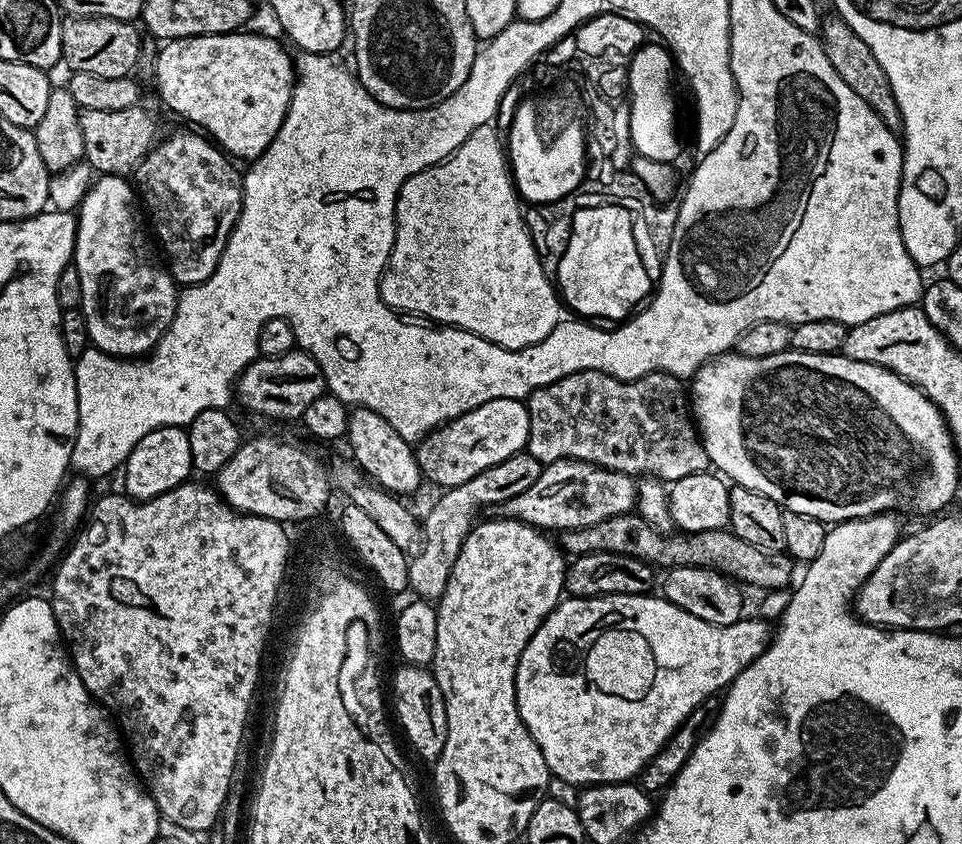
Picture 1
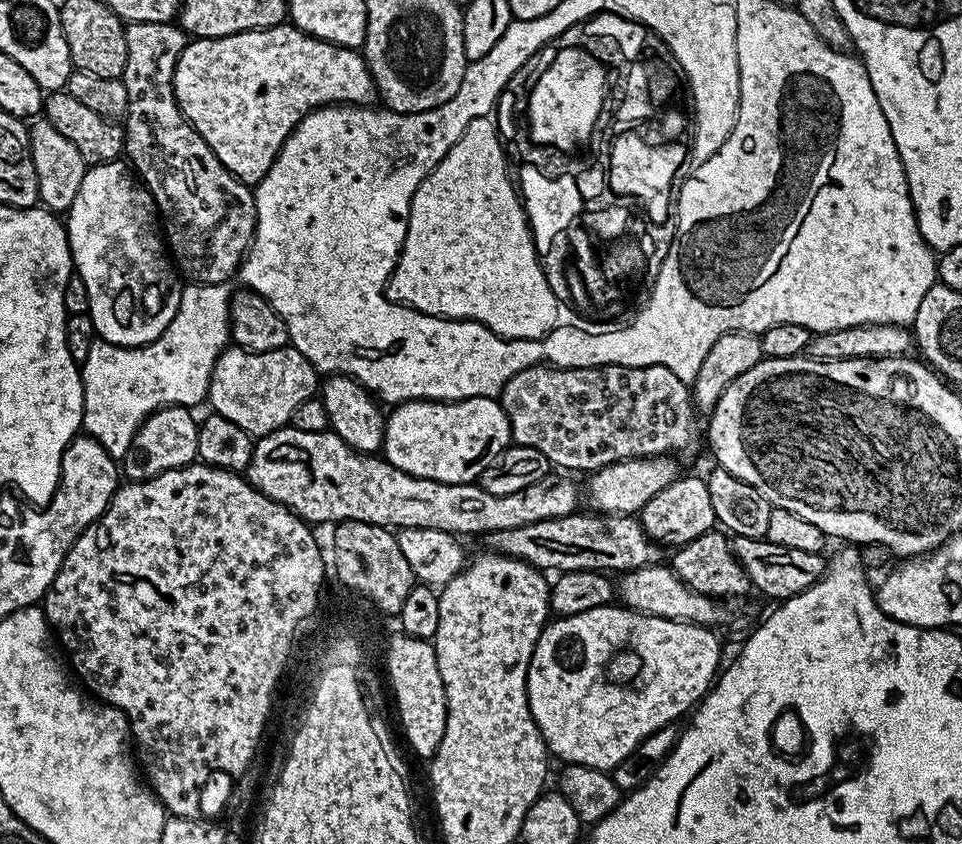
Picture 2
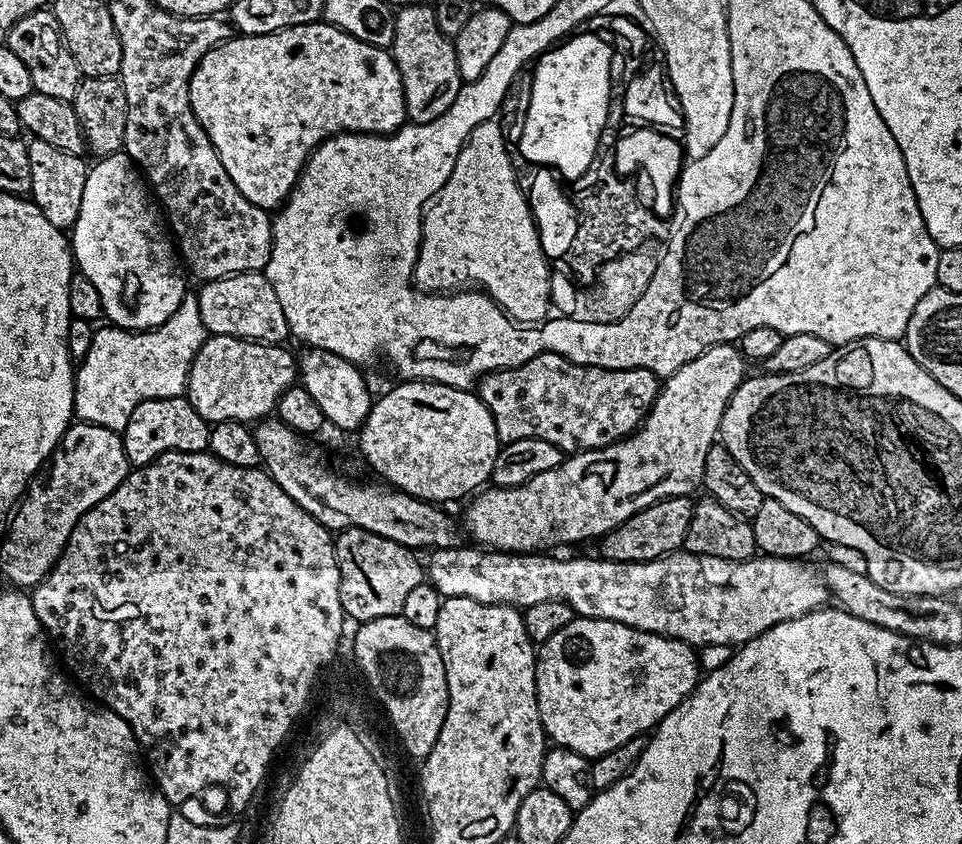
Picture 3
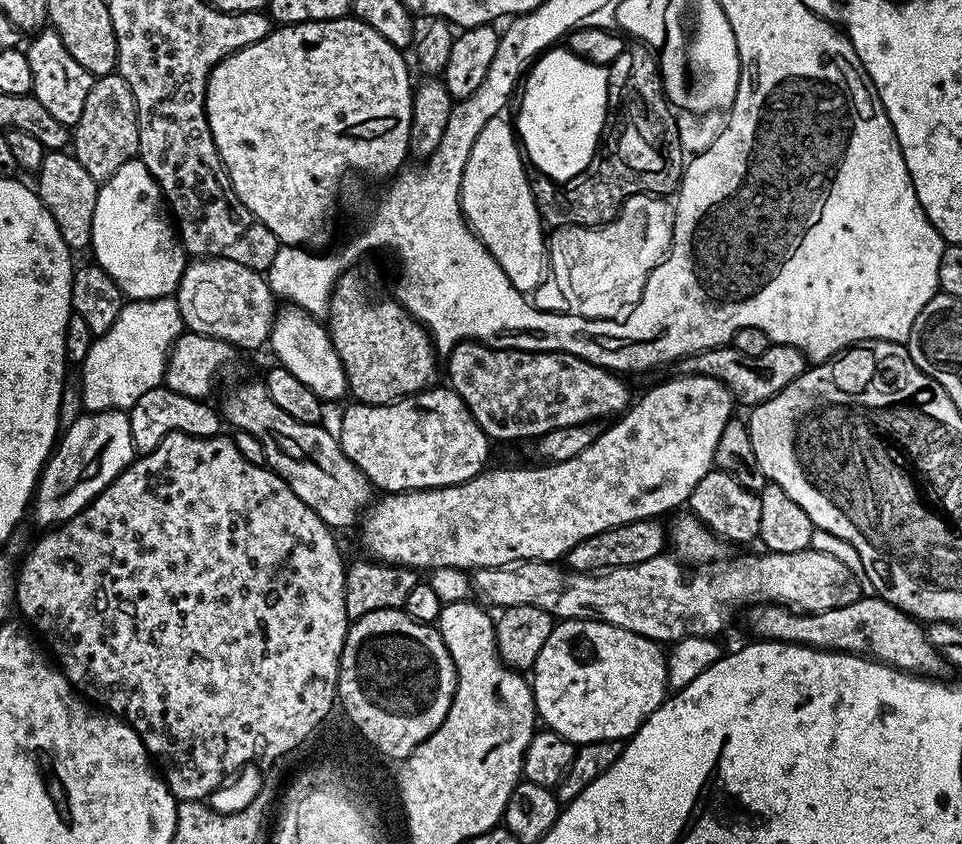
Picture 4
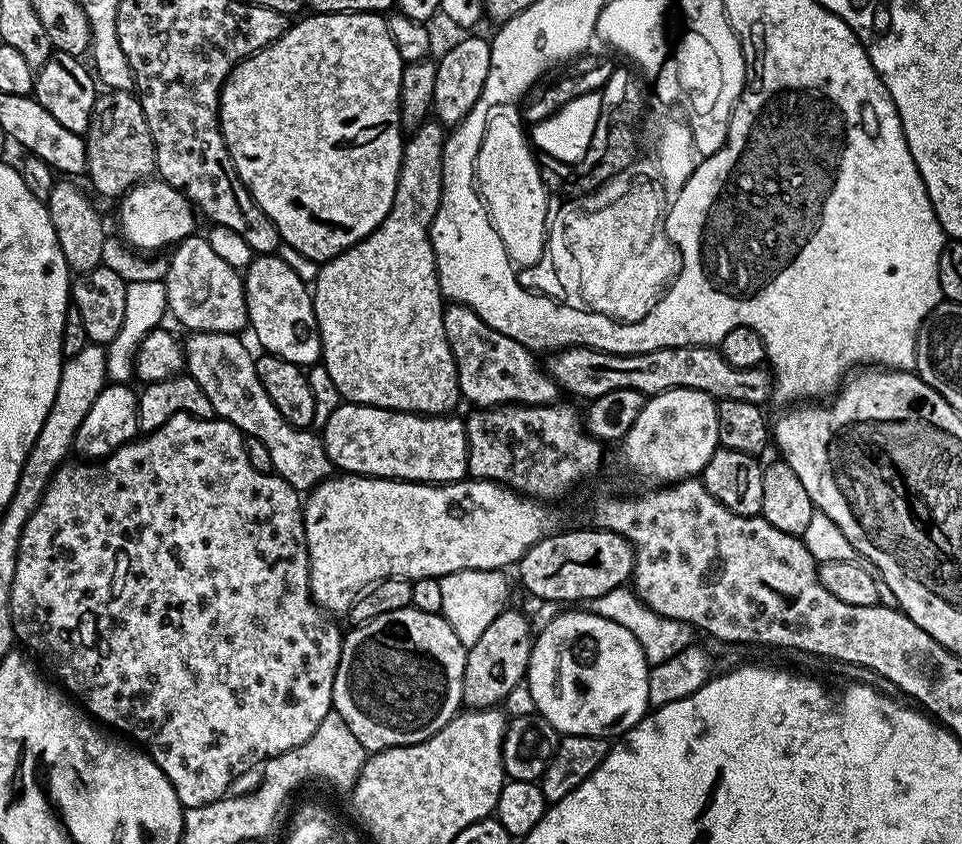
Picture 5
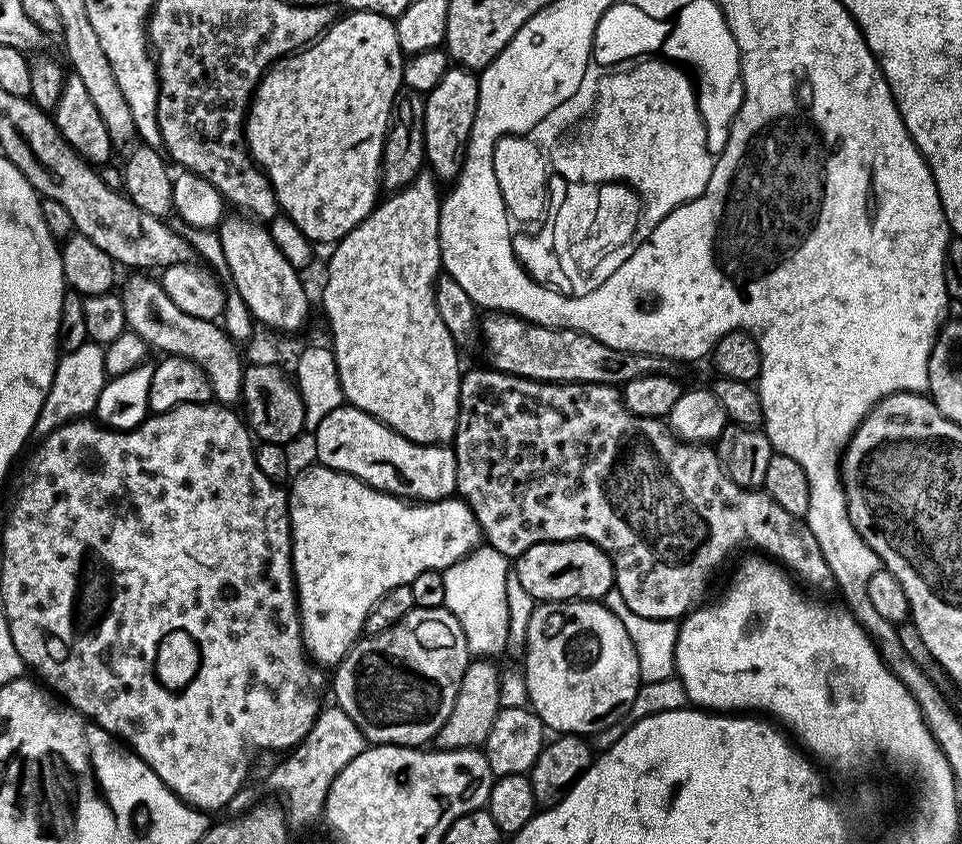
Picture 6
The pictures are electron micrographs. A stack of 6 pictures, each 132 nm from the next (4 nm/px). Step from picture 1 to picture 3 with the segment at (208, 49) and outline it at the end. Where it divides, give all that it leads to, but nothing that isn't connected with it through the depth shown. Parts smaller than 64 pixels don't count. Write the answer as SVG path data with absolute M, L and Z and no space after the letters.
M327 22L295 24L289 28L261 36L236 34L218 47L211 48L198 62L198 66L190 78L190 106L193 114L198 118L198 122L206 130L222 166L226 166L226 174L230 174L234 186L238 186L240 193L255 208L265 210L279 209L280 205L287 200L292 192L292 187L300 178L300 171L304 168L304 163L308 161L308 156L324 140L328 140L332 136L339 136L341 132L369 132L375 136L386 136L397 132L406 122L402 78L398 74L398 66L394 62L391 51L387 48L370 46L370 42L362 42Z

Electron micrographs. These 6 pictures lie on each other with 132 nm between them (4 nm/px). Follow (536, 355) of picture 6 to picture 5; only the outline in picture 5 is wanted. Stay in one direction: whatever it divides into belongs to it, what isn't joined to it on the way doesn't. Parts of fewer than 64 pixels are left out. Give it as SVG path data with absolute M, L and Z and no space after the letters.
M707 344L663 348L625 356L603 352L597 348L562 348L559 352L551 353L547 360L548 375L556 379L567 395L569 392L572 396L581 396L584 402L590 402L602 394L610 394L610 390L638 390L645 397L650 397L666 390L685 388L702 390L717 402L738 398L738 402L754 402L764 406L774 392L774 381L767 367L730 366L730 362L722 358L719 347Z

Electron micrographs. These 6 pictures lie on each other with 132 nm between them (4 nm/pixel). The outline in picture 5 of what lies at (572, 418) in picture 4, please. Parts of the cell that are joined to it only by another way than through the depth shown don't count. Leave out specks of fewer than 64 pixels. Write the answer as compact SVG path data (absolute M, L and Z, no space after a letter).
M449 303L444 310L444 325L454 354L460 395L472 406L480 410L503 408L505 404L529 404L537 408L539 404L555 404L561 399L560 385L548 375L541 361L540 364L536 361L539 360L537 353L486 326L473 308Z

